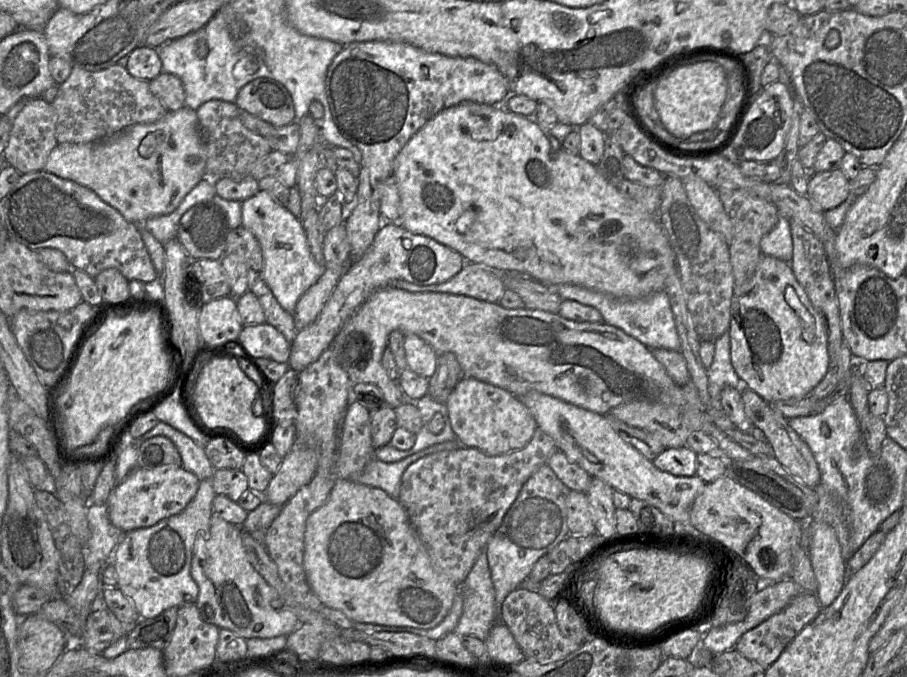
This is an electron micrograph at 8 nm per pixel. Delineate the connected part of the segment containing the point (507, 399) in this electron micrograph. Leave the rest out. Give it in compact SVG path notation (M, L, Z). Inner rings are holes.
M463 377L445 405L460 444L490 456L505 455L524 448L537 428L533 415L519 397L474 378Z

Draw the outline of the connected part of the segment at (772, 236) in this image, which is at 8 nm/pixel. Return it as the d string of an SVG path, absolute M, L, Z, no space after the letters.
M779 215L775 227L760 241L763 255L772 256L790 263L793 256L793 241L788 219Z

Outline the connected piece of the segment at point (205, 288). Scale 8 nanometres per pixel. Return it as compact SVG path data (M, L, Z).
M193 260L186 276L188 279L200 285L199 302L202 304L231 295L229 278L219 260Z

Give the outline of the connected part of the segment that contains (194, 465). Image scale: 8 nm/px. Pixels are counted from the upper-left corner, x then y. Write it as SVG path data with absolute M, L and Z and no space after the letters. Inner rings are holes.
M159 422L153 429L135 439L134 445L139 450L144 441L155 436L170 439L180 453L183 468L196 475L200 481L213 477L215 469L206 455L204 445L198 445L193 439L164 422Z

